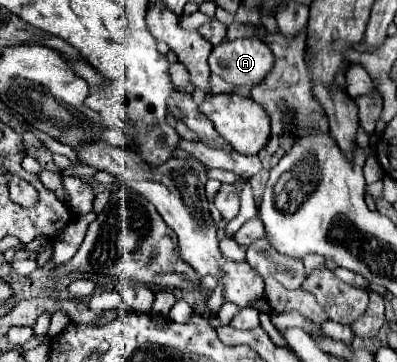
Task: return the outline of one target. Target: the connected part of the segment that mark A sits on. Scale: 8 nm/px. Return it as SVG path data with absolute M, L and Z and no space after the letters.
M252 37L252 39L236 39L236 41L228 41L228 43L216 45L212 49L212 53L210 53L208 65L210 65L210 73L212 75L218 75L226 83L230 83L236 89L238 95L248 97L252 87L262 83L262 79L272 71L274 55L272 55L270 47L264 41L256 39L256 37Z

